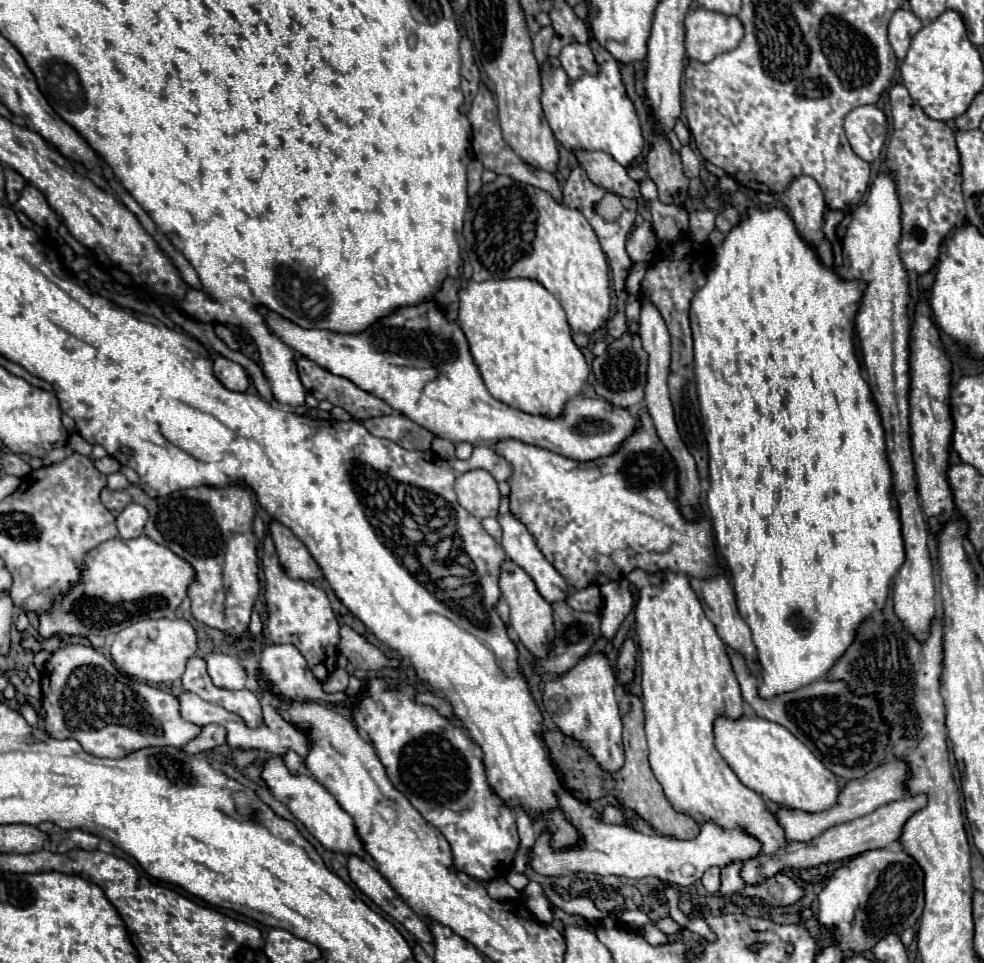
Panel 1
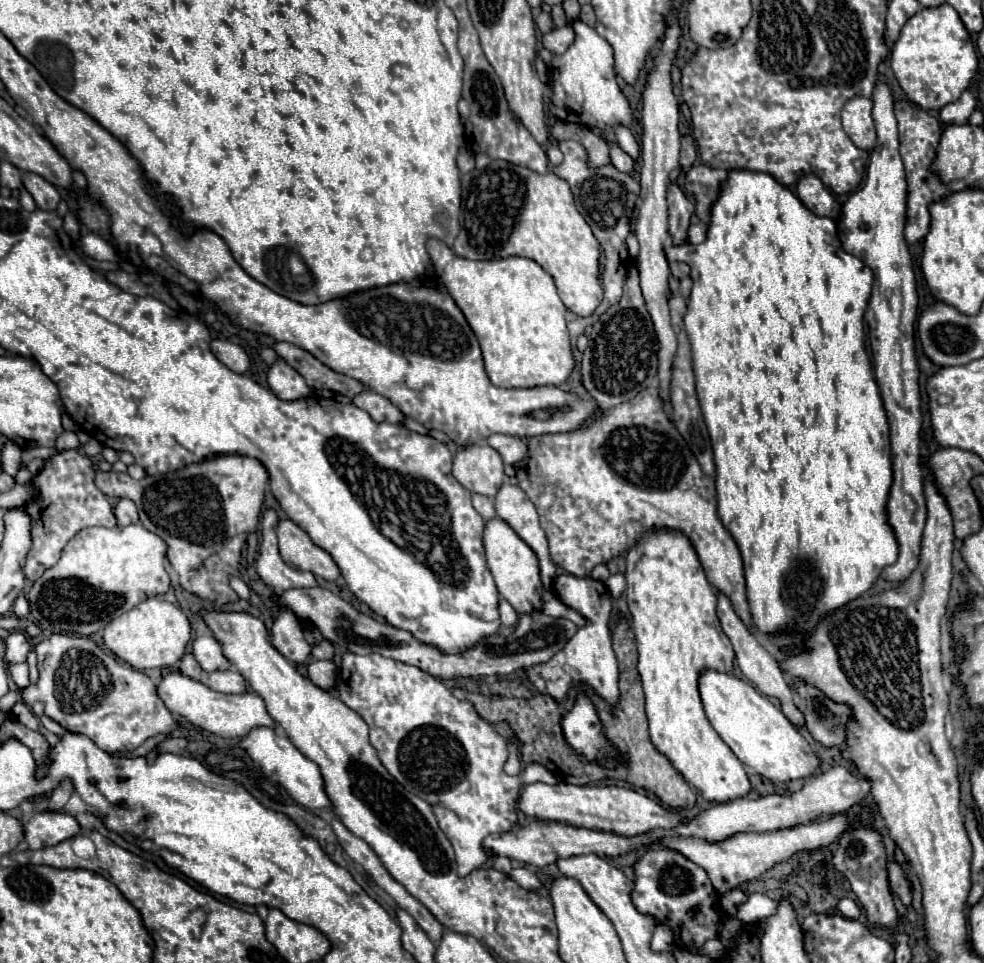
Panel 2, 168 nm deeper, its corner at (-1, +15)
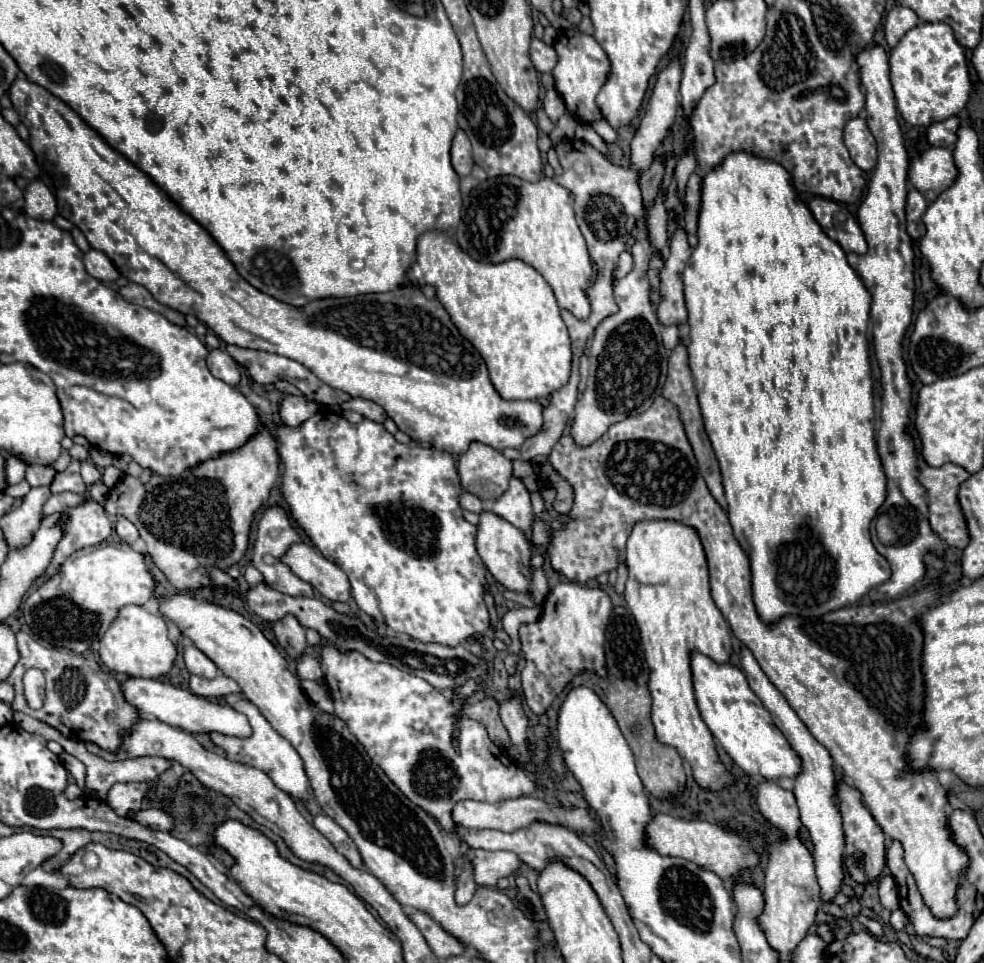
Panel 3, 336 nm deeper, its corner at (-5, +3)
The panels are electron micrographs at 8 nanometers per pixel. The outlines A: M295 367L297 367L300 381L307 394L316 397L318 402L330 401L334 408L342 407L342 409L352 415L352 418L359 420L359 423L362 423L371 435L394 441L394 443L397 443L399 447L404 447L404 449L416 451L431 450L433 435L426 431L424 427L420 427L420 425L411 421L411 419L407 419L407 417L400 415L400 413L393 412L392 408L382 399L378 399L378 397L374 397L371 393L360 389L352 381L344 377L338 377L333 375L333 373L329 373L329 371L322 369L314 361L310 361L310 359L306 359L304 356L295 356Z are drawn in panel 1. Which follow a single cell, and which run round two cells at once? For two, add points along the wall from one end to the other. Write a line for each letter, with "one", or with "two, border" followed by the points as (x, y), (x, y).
A: two, border (393, 412), (376, 416), (359, 420)

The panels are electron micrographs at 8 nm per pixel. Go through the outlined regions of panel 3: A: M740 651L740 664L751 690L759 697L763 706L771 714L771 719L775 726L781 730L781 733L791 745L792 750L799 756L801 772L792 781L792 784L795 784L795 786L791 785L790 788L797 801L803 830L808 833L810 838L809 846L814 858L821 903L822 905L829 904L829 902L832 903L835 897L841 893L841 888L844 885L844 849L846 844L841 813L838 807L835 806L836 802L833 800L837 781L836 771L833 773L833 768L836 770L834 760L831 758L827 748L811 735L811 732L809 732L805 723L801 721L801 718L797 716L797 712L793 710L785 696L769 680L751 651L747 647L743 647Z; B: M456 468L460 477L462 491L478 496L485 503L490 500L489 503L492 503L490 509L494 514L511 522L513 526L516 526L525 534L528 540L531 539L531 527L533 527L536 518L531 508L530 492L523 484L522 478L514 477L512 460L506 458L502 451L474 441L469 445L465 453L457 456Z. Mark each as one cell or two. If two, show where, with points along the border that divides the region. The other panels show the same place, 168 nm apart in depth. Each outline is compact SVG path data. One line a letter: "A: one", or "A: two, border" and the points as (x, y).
A: one
B: two, border (513, 477), (509, 480), (508, 486), (499, 497), (491, 502)

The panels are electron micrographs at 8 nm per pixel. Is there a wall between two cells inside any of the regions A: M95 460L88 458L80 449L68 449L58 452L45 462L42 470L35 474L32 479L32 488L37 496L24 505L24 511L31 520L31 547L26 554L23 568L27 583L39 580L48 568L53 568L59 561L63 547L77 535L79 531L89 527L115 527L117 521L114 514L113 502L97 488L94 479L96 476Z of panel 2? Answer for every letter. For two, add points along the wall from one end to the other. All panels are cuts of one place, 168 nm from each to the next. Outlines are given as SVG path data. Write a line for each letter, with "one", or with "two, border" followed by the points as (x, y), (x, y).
A: one

